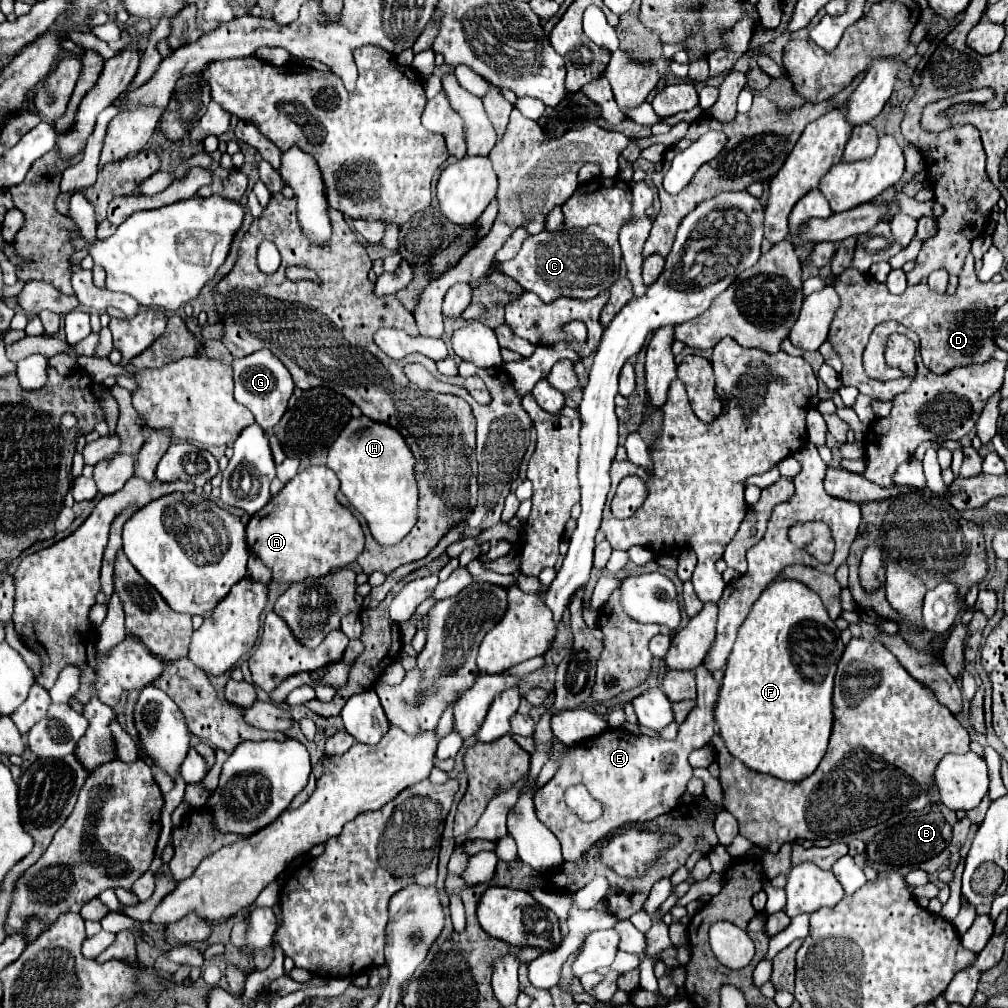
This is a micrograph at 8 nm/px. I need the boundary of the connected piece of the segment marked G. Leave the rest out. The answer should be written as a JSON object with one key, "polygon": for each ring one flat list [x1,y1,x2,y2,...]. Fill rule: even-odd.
{"polygon":[[266,348,258,350,246,358,234,360,232,372,234,372,234,398,254,414,256,422,264,430,270,430,284,416,288,400,294,392,294,382,290,378,290,372]]}

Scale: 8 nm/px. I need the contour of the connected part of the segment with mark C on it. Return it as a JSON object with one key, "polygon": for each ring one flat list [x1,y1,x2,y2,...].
{"polygon":[[596,178,580,184,572,198,562,206,564,226,556,232,540,232,526,238,514,260,502,262,502,272,514,278,526,292,534,292,550,304,560,296,588,300,608,290,620,276,622,252,618,232,632,218,630,186,614,178]]}

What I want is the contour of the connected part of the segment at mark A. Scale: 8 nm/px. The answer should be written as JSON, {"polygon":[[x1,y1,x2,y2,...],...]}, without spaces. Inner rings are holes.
{"polygon":[[326,466,298,472,246,526,250,550,272,568,274,580,292,584,344,568,364,550,364,532,356,516,336,500,338,478]]}

